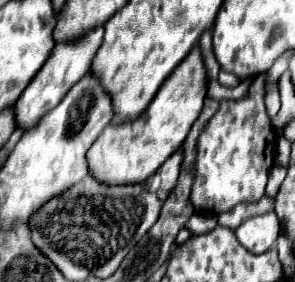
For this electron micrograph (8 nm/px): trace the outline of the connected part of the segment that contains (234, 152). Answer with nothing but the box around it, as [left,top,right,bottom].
[191,75,277,213]

